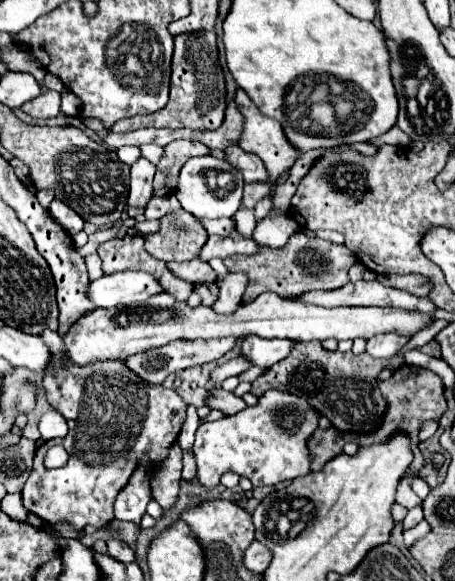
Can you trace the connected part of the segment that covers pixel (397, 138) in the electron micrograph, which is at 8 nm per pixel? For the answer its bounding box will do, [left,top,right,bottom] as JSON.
[372,125,414,147]

